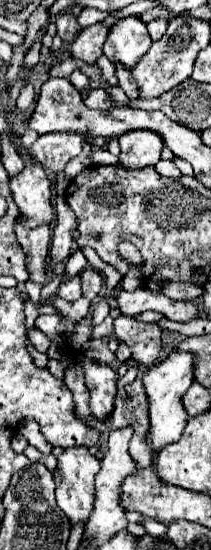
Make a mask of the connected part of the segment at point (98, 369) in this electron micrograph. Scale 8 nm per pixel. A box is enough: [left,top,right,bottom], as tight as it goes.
[78,358,118,420]

